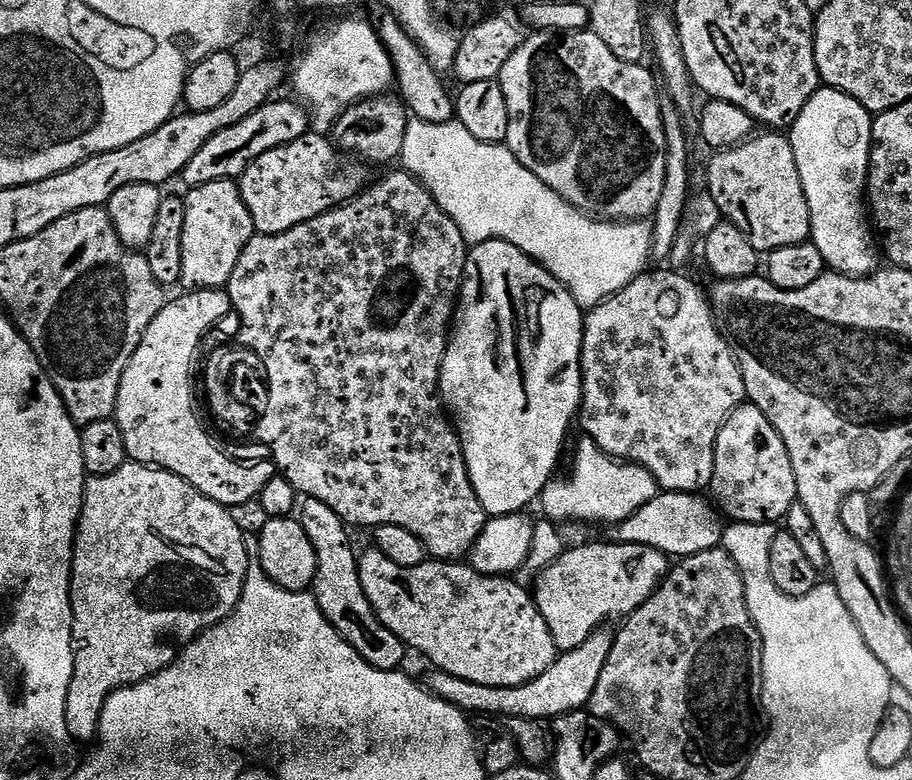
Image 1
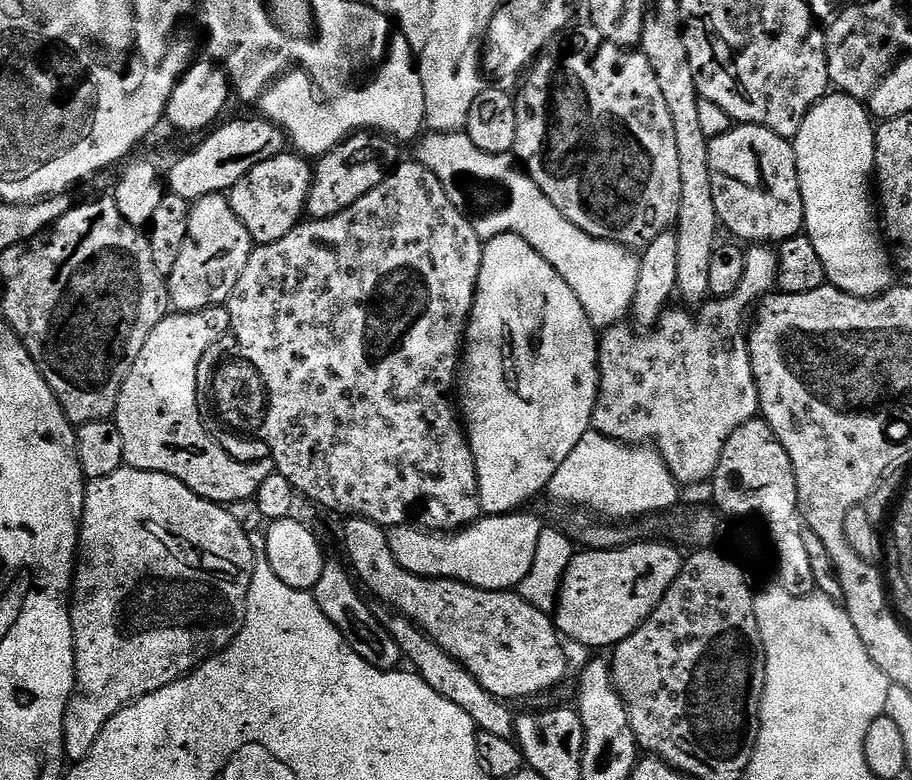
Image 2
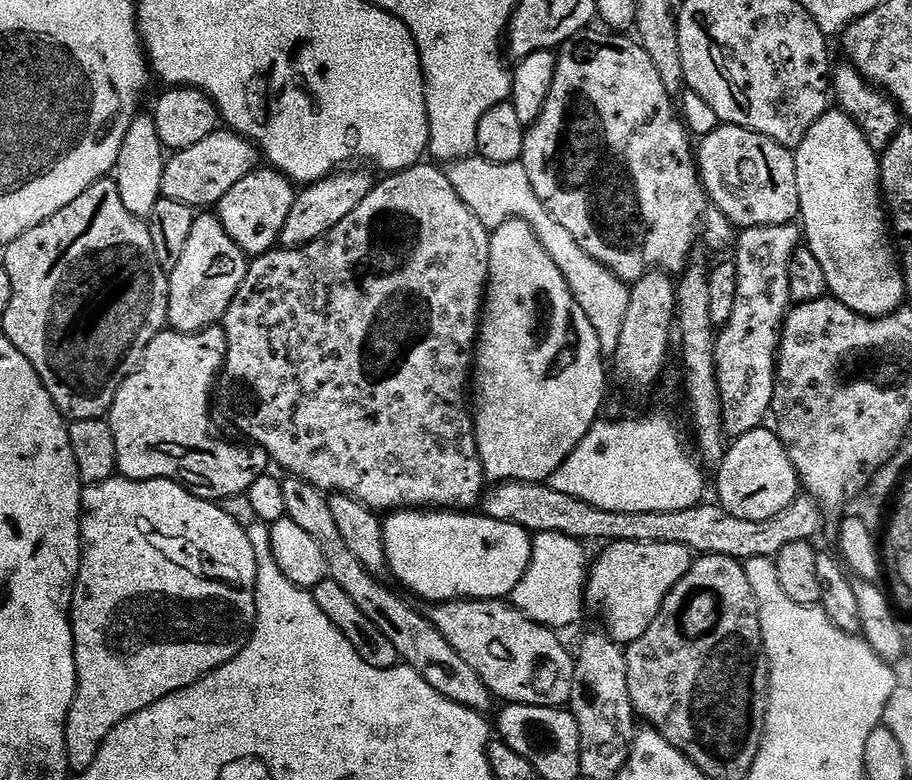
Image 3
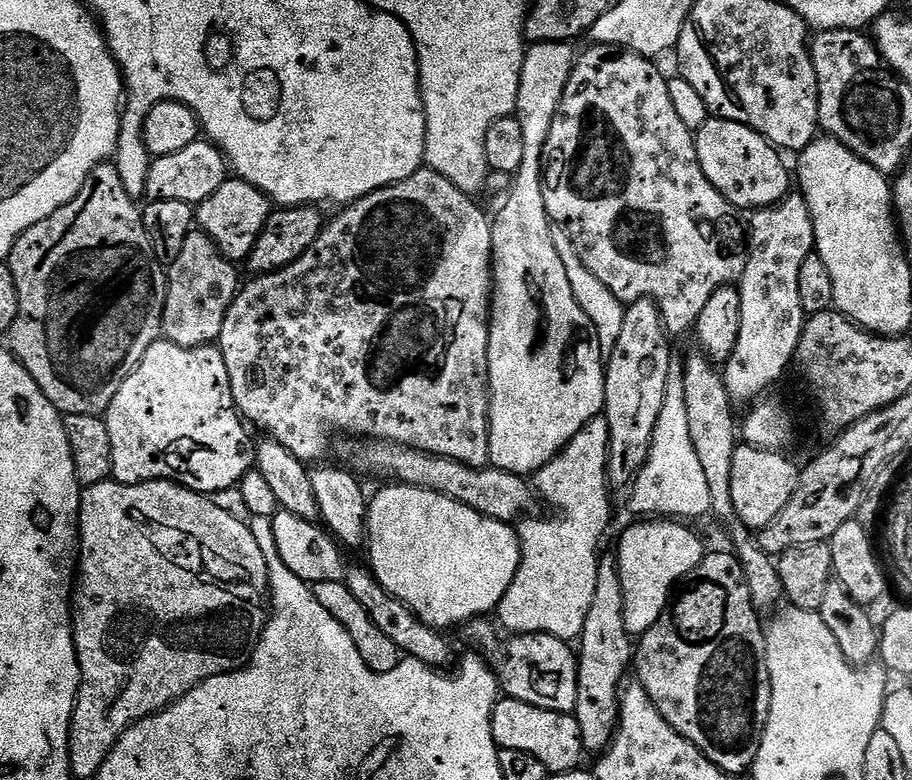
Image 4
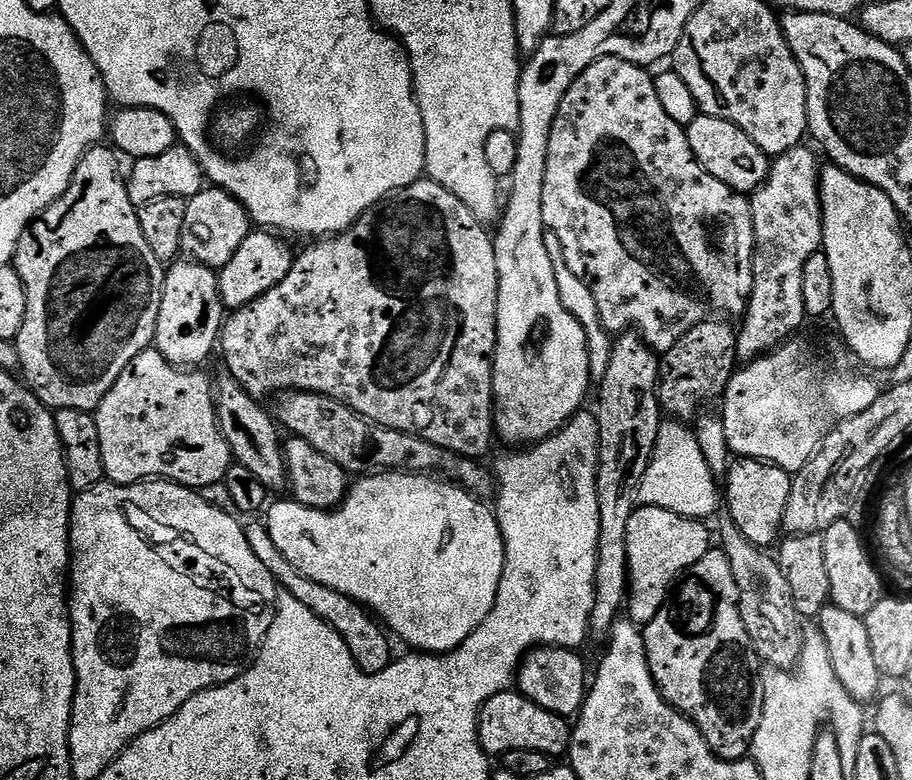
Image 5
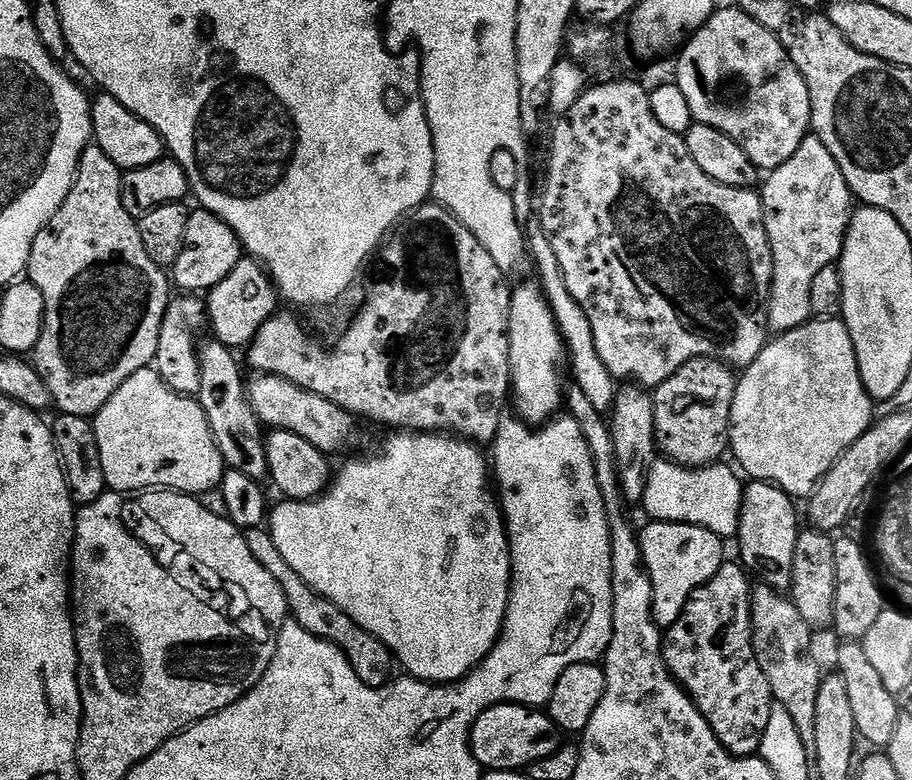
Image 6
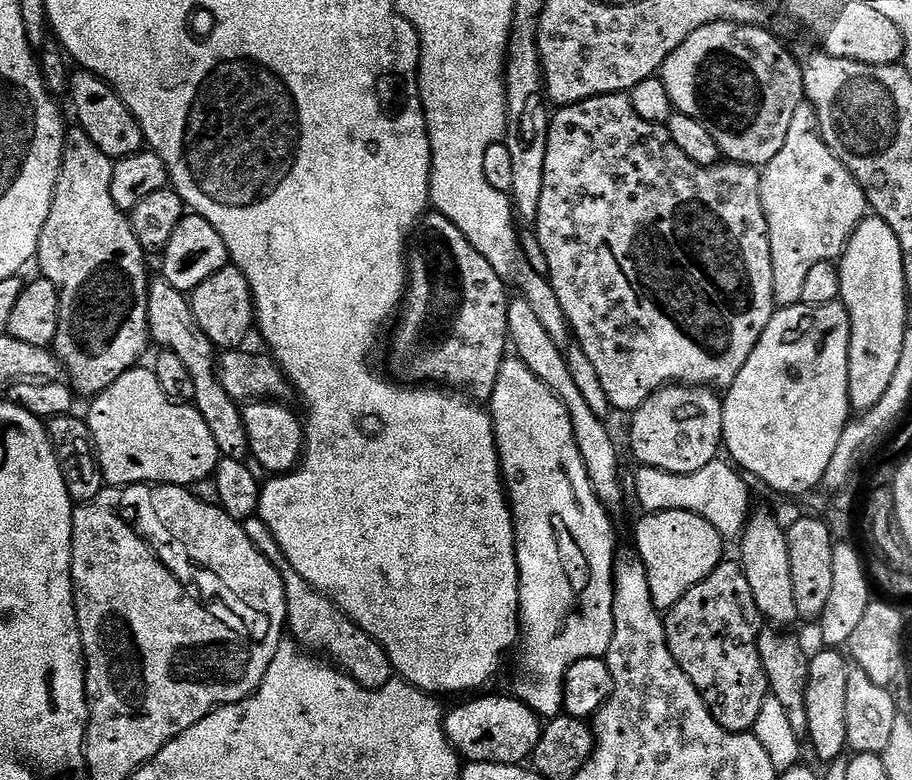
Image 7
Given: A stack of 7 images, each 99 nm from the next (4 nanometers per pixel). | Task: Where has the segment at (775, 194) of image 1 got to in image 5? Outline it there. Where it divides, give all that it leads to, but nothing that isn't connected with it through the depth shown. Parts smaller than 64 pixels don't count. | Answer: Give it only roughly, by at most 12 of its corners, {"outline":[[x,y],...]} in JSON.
{"outline":[[700,114],[696,160],[737,194],[764,187],[770,157],[738,126]]}

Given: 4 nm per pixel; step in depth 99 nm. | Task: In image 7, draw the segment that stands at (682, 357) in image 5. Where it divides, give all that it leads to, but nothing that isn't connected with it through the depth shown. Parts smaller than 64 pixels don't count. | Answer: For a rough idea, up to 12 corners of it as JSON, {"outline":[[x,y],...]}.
{"outline":[[661,388],[631,420],[635,463],[694,474],[724,448],[724,401]]}

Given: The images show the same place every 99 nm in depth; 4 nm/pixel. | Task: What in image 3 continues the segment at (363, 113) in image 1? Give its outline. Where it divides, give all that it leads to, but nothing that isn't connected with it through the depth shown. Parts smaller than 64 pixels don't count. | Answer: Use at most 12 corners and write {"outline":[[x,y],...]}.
{"outline":[[363,167],[301,187],[279,243],[322,238],[370,194]]}

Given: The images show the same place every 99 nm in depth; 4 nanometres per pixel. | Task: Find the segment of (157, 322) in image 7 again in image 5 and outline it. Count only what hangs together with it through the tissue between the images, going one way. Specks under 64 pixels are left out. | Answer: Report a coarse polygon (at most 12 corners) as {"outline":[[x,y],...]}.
{"outline":[[234,377],[215,381],[235,463],[273,493],[290,484],[281,429]]}

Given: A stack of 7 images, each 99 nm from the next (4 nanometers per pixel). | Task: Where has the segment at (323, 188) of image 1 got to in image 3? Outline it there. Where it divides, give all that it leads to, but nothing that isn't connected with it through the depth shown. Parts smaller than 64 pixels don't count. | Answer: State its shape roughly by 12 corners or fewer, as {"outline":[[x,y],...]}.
{"outline":[[271,166],[246,174],[218,215],[244,255],[277,247],[297,189]]}

